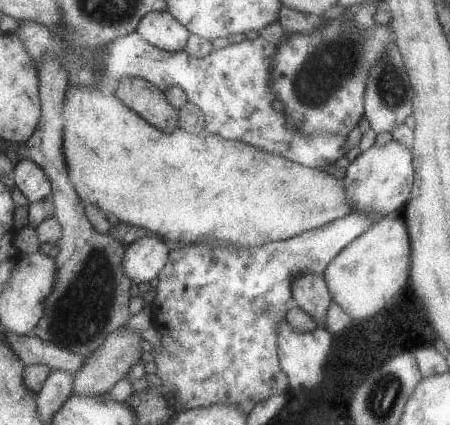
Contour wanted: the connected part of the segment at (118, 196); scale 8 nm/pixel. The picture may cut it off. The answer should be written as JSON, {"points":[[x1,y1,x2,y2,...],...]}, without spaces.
{"points":[[87,86,71,87,64,120,64,148,70,174,86,205,98,205,112,218,150,229,167,241,190,245,211,239,251,247,264,246,325,227,354,212,343,179,244,141,227,139,208,129,192,134,180,127,170,134,137,113,116,91,107,92]]}

